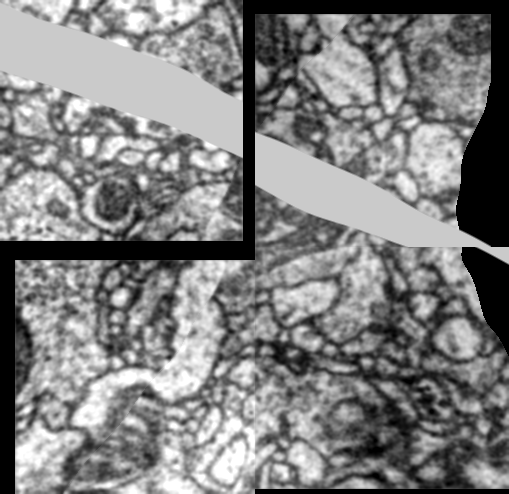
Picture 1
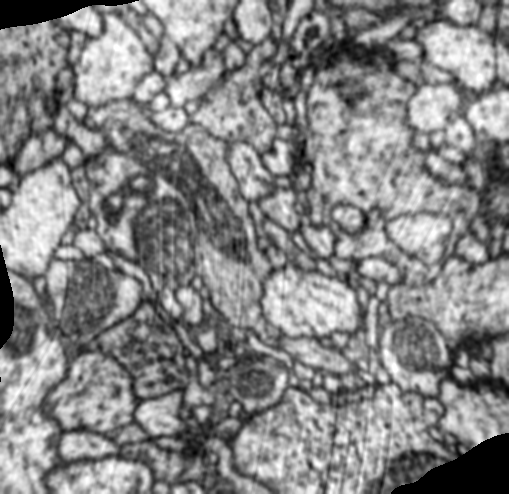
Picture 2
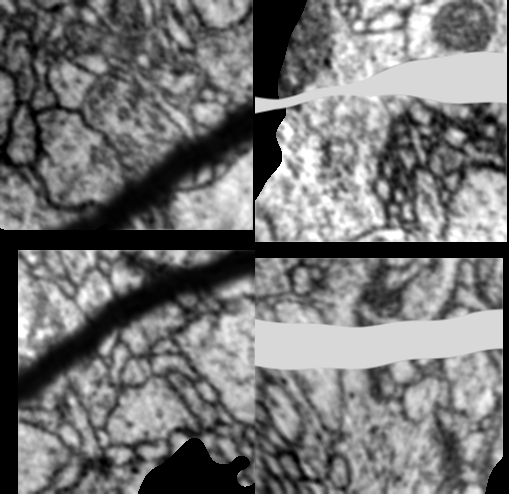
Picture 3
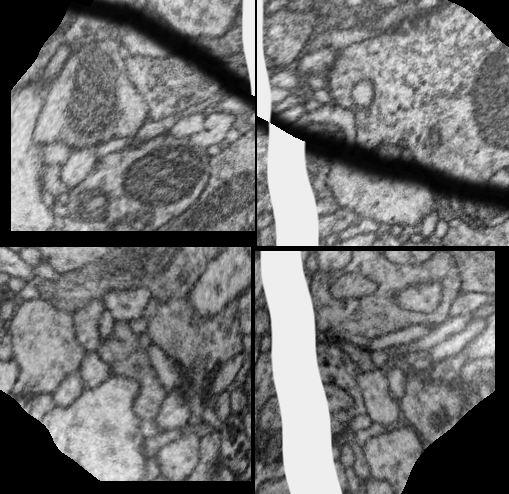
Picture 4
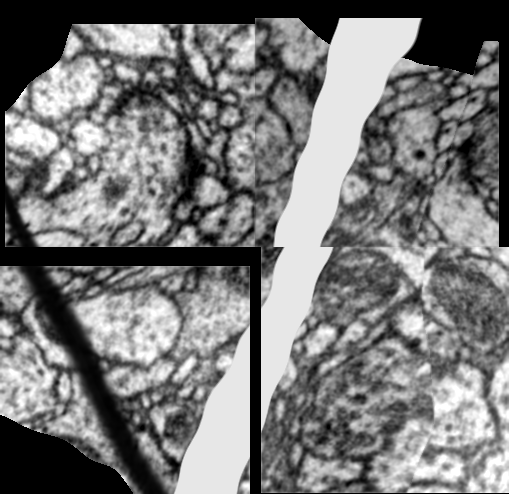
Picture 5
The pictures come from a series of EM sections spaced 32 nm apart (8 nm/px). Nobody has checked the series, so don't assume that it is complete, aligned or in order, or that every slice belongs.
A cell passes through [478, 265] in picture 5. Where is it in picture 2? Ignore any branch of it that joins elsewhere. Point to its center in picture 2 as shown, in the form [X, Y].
[87, 297]

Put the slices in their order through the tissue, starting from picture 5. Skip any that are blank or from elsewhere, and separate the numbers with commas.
5, 3, 2, 1, 4

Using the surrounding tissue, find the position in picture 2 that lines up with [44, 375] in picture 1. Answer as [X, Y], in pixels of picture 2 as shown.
[413, 434]

